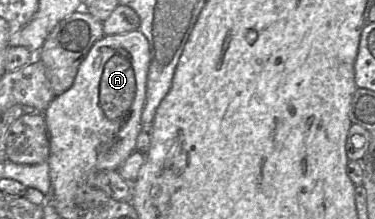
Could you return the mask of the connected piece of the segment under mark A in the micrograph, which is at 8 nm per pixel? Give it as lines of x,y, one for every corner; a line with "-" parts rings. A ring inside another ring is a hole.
140,30
104,35
93,44
80,63
72,86
55,96
44,111
49,138
47,162
53,198
63,202
72,201
82,187
95,187
93,182
98,172
118,170
136,150
137,137
143,125
141,116
146,101
149,63
149,43

